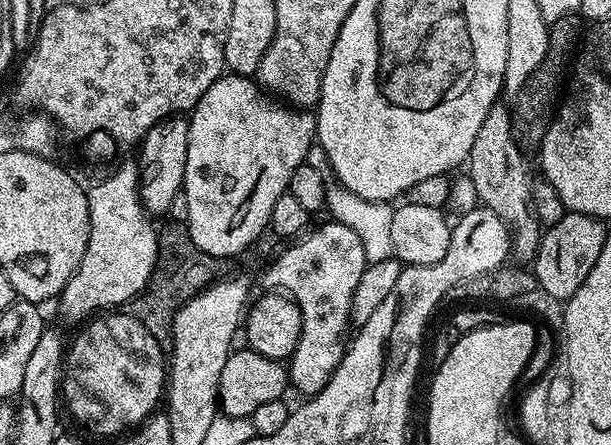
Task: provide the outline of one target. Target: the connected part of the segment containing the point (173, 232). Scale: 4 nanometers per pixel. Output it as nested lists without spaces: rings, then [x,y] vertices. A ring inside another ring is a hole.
[[[181,220],[178,221],[157,230],[158,258],[145,288],[154,299],[150,299],[150,323],[147,329],[153,339],[161,343],[171,340],[174,317],[180,307],[213,284],[212,274],[217,268],[216,257],[200,251],[200,247],[196,247],[196,243],[190,238],[189,228]]]

